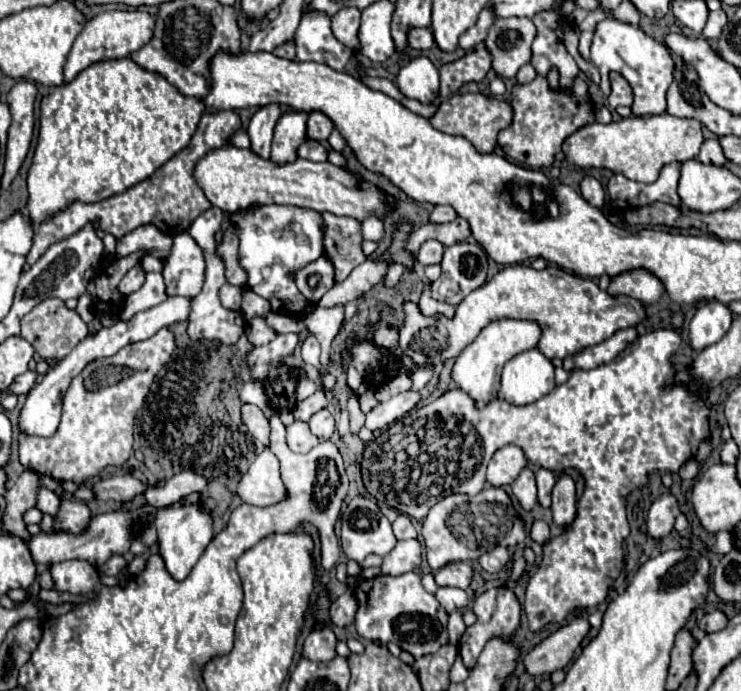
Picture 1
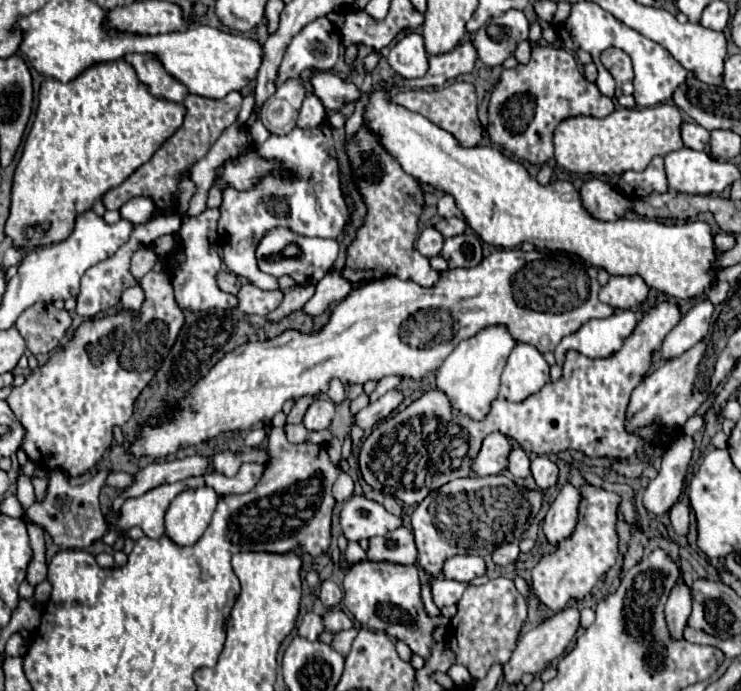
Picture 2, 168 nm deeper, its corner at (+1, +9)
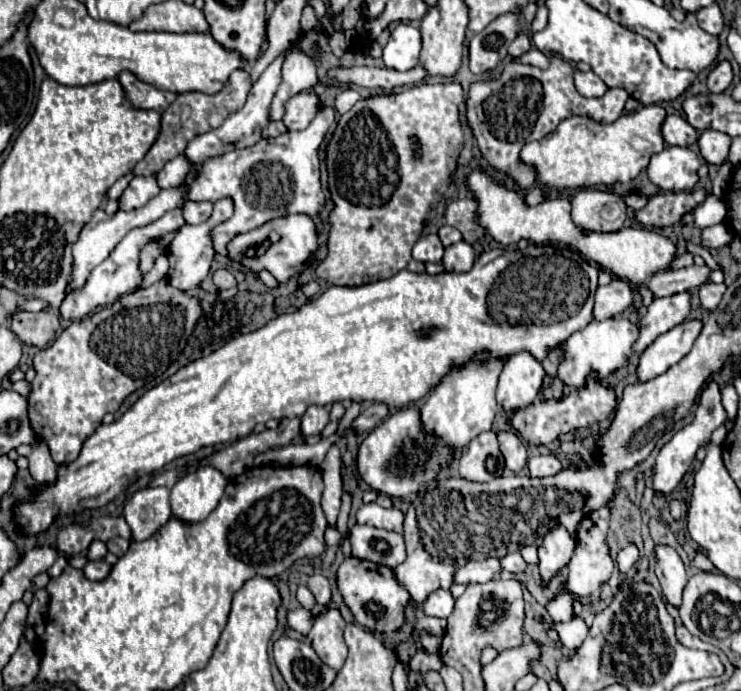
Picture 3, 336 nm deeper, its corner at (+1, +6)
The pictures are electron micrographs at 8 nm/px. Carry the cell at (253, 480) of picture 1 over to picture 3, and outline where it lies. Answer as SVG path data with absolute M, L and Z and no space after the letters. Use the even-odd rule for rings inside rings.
M146 487L136 491L124 507L124 517L132 529L134 541L144 541L168 519L168 489Z

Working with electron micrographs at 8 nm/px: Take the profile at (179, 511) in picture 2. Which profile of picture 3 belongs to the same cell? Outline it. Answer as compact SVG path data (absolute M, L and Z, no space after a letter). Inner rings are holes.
M204 465L192 473L186 473L170 489L172 515L188 523L206 519L206 515L214 511L220 497L224 495L226 483L228 479L224 473L212 465Z

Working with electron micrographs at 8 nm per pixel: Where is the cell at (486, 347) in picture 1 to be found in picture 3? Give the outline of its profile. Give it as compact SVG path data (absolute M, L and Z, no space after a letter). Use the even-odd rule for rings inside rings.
M476 355L466 367L452 369L450 375L446 375L446 379L442 379L442 383L428 393L426 403L420 409L422 429L428 435L442 439L444 445L452 447L452 451L460 455L474 435L490 431L492 427L496 415L494 391L500 371L502 359L490 359L490 355Z

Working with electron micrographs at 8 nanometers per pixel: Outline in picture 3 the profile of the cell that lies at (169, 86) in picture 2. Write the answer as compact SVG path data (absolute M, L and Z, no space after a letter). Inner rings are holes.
M124 71L116 77L124 89L126 99L130 101L130 105L134 109L144 109L144 111L166 111L166 107L176 99L174 93L168 91L160 91L156 87L150 87L148 83L140 83L140 79L136 79L132 73Z

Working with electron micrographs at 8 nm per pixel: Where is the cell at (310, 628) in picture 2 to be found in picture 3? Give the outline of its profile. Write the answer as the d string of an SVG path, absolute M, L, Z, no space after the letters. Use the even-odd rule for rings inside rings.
M298 607L298 609L294 609L294 611L288 611L286 619L288 619L288 625L290 625L292 629L296 629L298 633L302 633L302 635L306 635L306 633L310 631L312 613L310 613L308 609L304 609L304 607Z

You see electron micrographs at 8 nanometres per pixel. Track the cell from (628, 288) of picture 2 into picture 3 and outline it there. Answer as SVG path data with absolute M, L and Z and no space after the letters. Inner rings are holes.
M614 279L606 287L598 287L596 301L594 301L594 319L604 321L616 315L622 315L626 309L632 307L632 289L626 281Z

